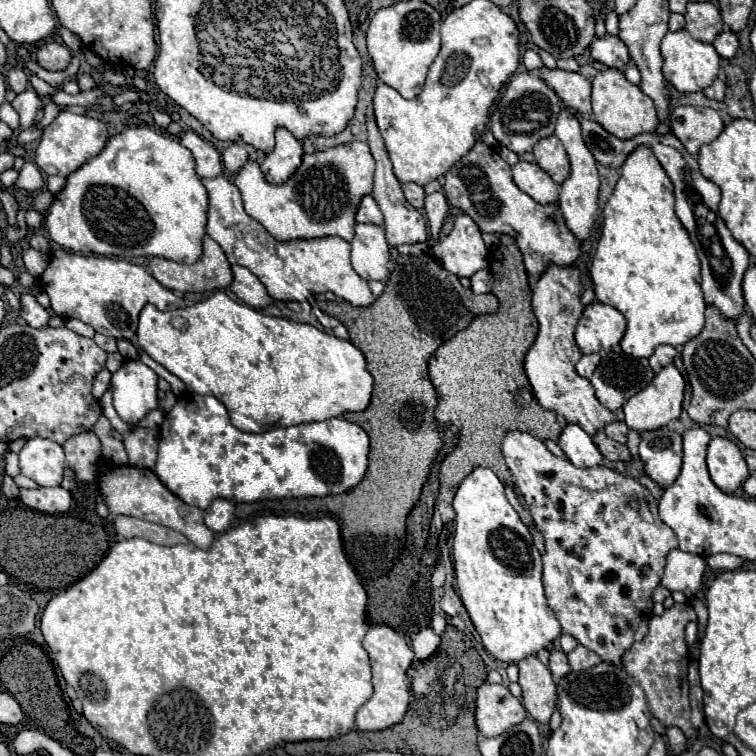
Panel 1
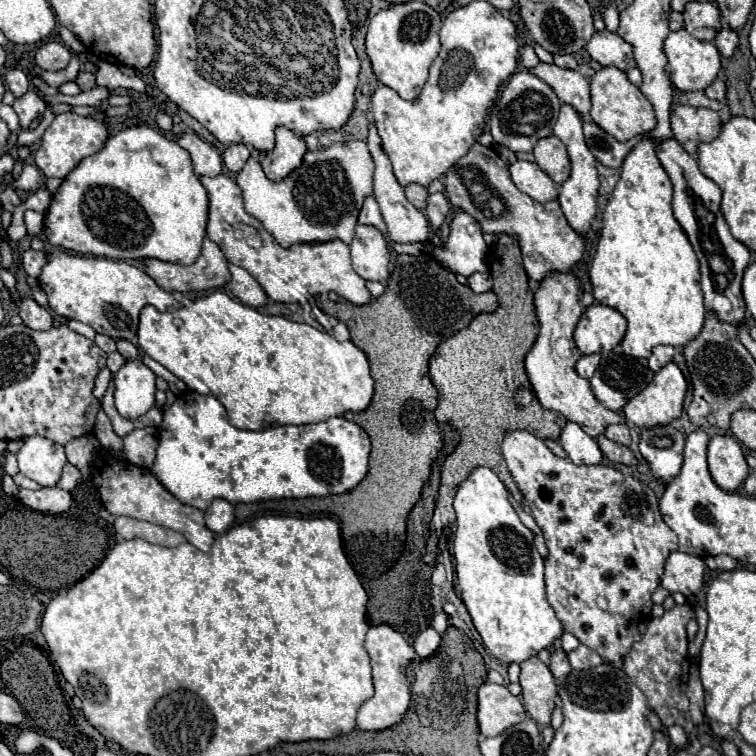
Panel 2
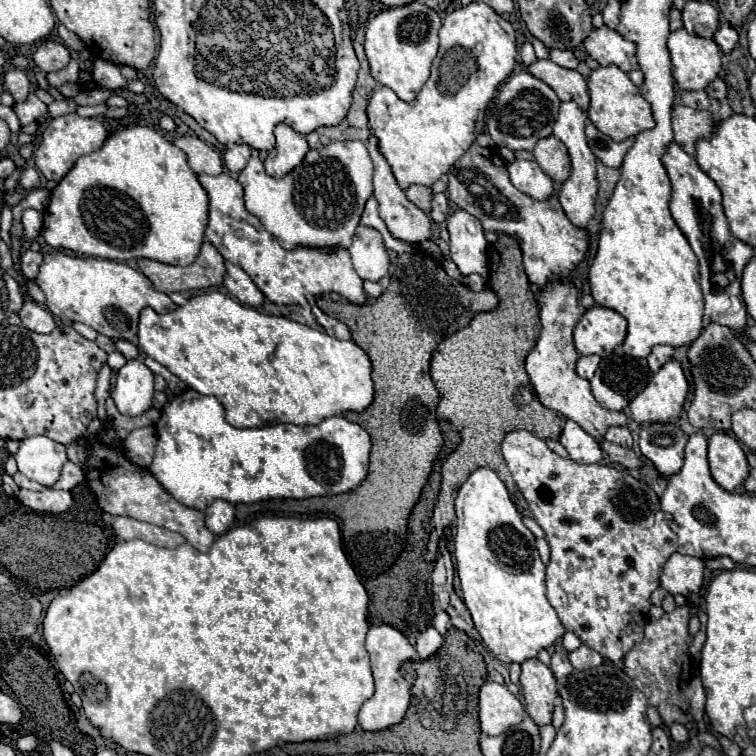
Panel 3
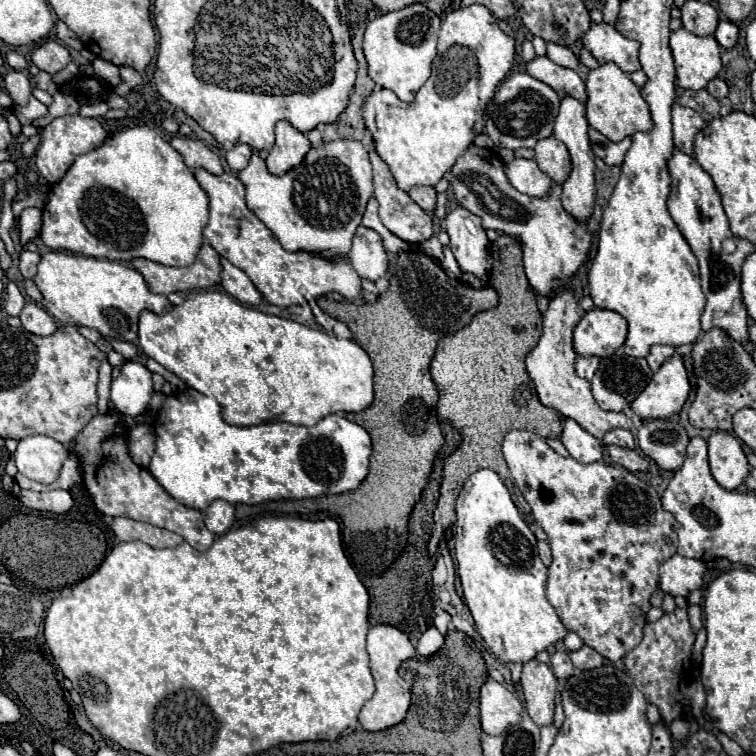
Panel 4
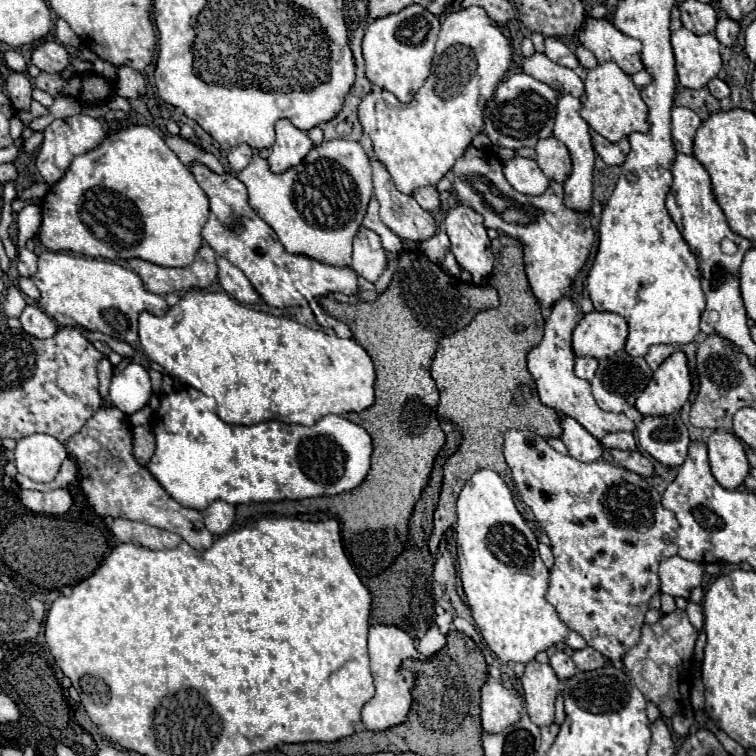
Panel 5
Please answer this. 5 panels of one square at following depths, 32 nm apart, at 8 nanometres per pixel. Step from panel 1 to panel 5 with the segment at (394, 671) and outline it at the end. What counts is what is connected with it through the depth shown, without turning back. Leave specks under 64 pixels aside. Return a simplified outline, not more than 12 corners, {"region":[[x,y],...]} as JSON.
{"region":[[372,626],[370,668],[376,694],[362,708],[366,730],[406,720],[412,686],[398,674],[418,658],[396,626]]}

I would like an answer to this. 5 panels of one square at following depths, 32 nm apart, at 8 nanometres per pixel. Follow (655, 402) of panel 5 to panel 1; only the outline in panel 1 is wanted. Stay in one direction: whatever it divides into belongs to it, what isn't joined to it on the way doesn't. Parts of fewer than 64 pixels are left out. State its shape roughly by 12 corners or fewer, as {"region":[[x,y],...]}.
{"region":[[662,368],[624,404],[624,422],[648,432],[680,418],[686,382]]}

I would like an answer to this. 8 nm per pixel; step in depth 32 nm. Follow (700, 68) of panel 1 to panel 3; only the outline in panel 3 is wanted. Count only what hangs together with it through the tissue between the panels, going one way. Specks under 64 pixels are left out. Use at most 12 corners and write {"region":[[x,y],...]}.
{"region":[[684,28],[670,32],[672,76],[704,90],[720,72],[720,48]]}

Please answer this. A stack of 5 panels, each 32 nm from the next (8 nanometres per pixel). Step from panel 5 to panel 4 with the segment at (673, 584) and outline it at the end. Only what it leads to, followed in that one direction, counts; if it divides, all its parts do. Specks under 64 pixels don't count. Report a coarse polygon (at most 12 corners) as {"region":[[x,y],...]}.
{"region":[[674,554],[660,566],[660,588],[684,596],[702,586],[706,564]]}

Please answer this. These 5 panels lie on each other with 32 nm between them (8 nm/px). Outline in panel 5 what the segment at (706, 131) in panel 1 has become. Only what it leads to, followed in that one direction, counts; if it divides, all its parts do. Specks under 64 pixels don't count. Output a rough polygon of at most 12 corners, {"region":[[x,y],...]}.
{"region":[[672,108],[676,152],[692,154],[702,118],[694,110]]}

